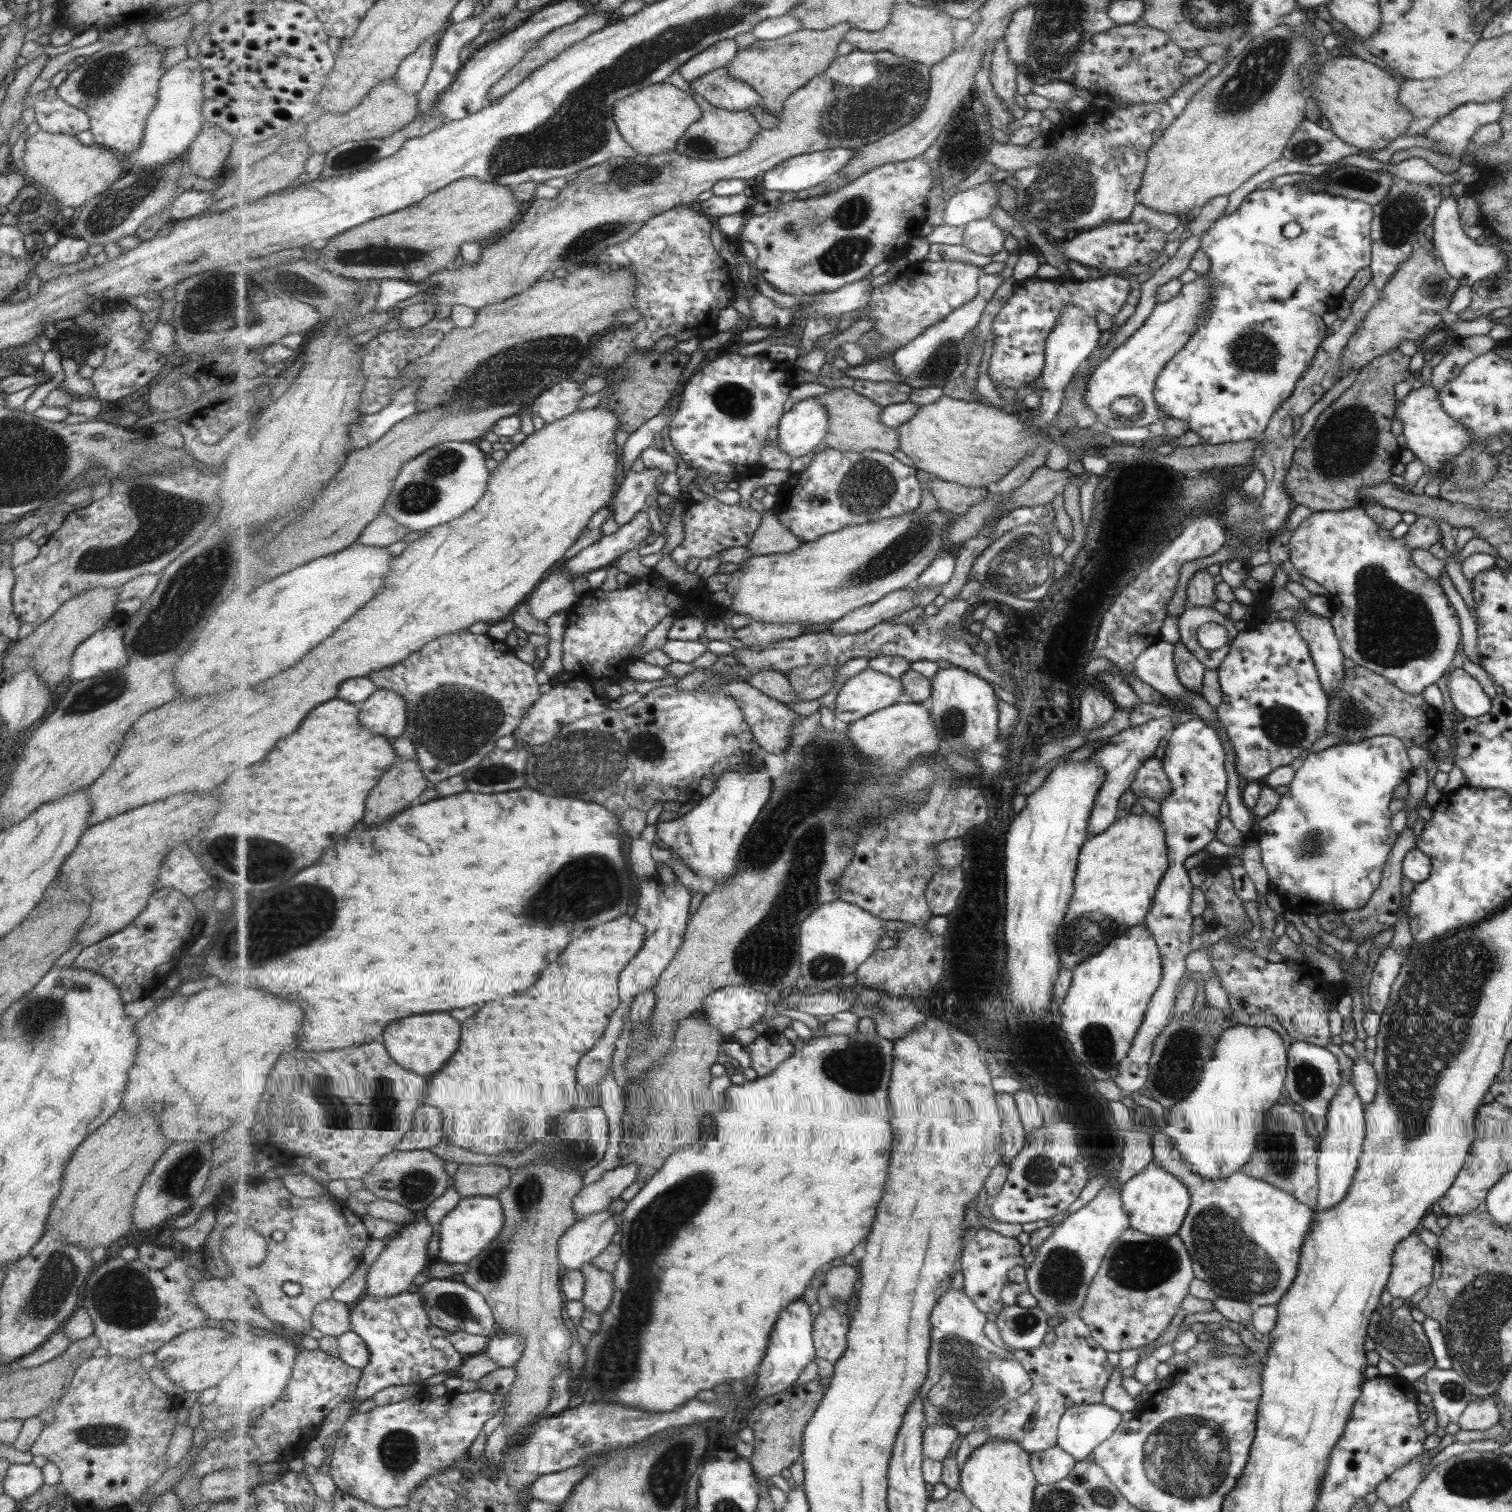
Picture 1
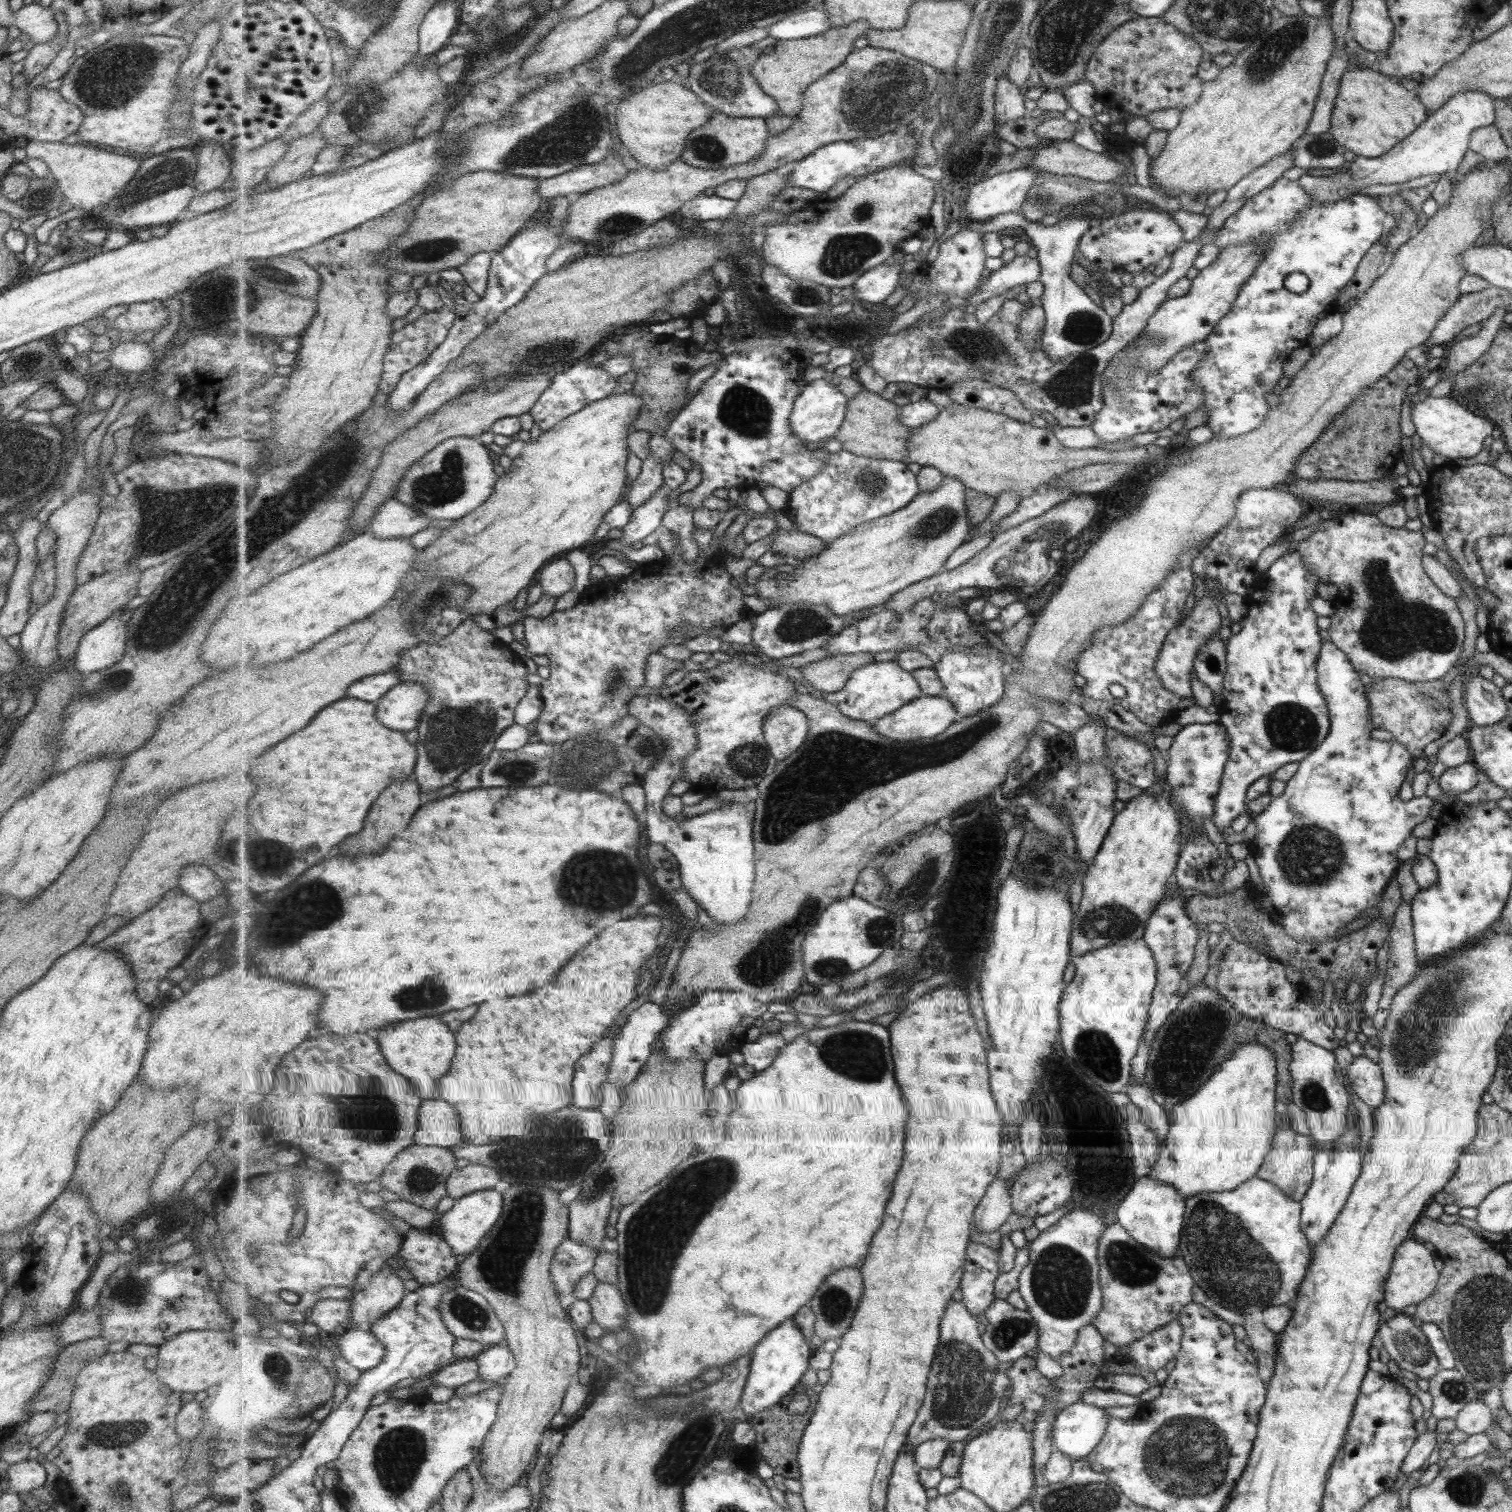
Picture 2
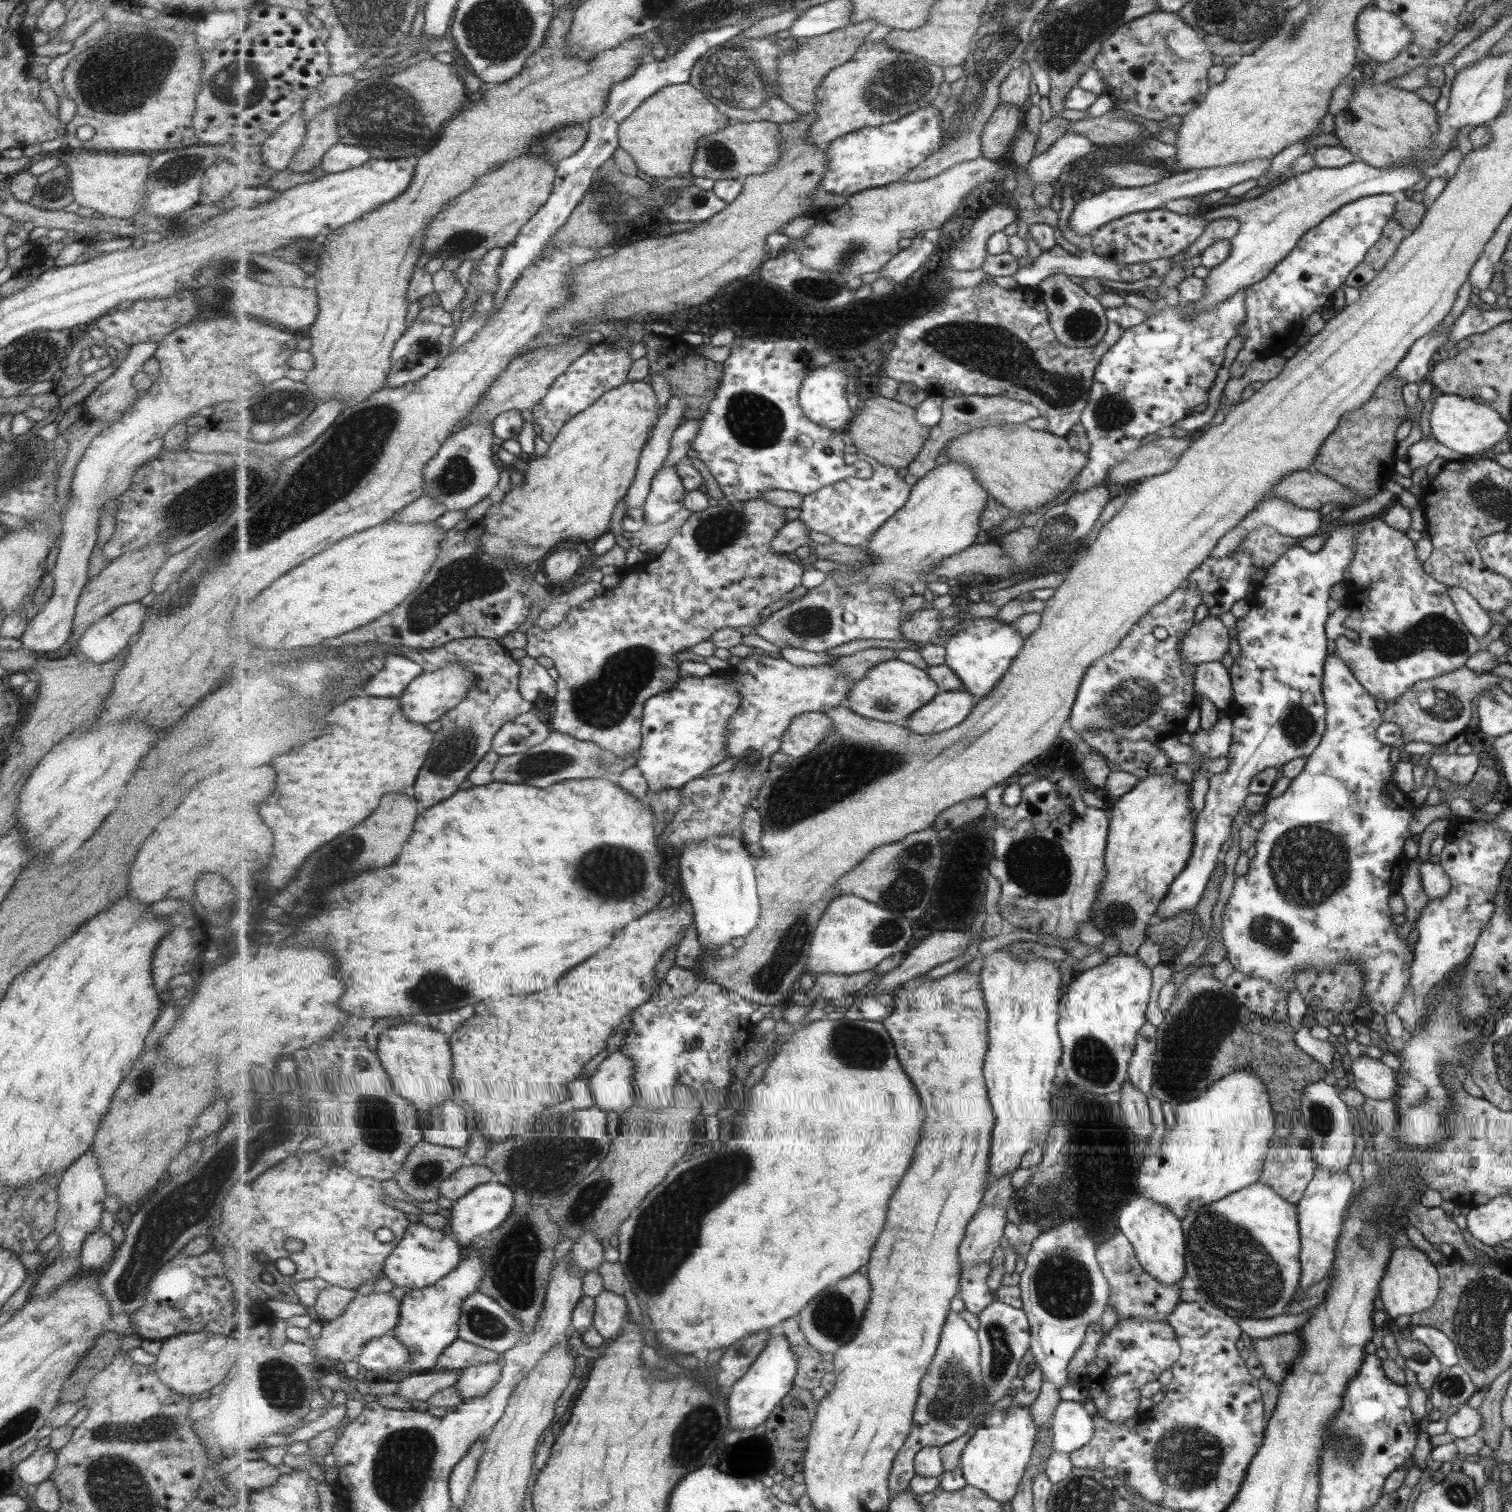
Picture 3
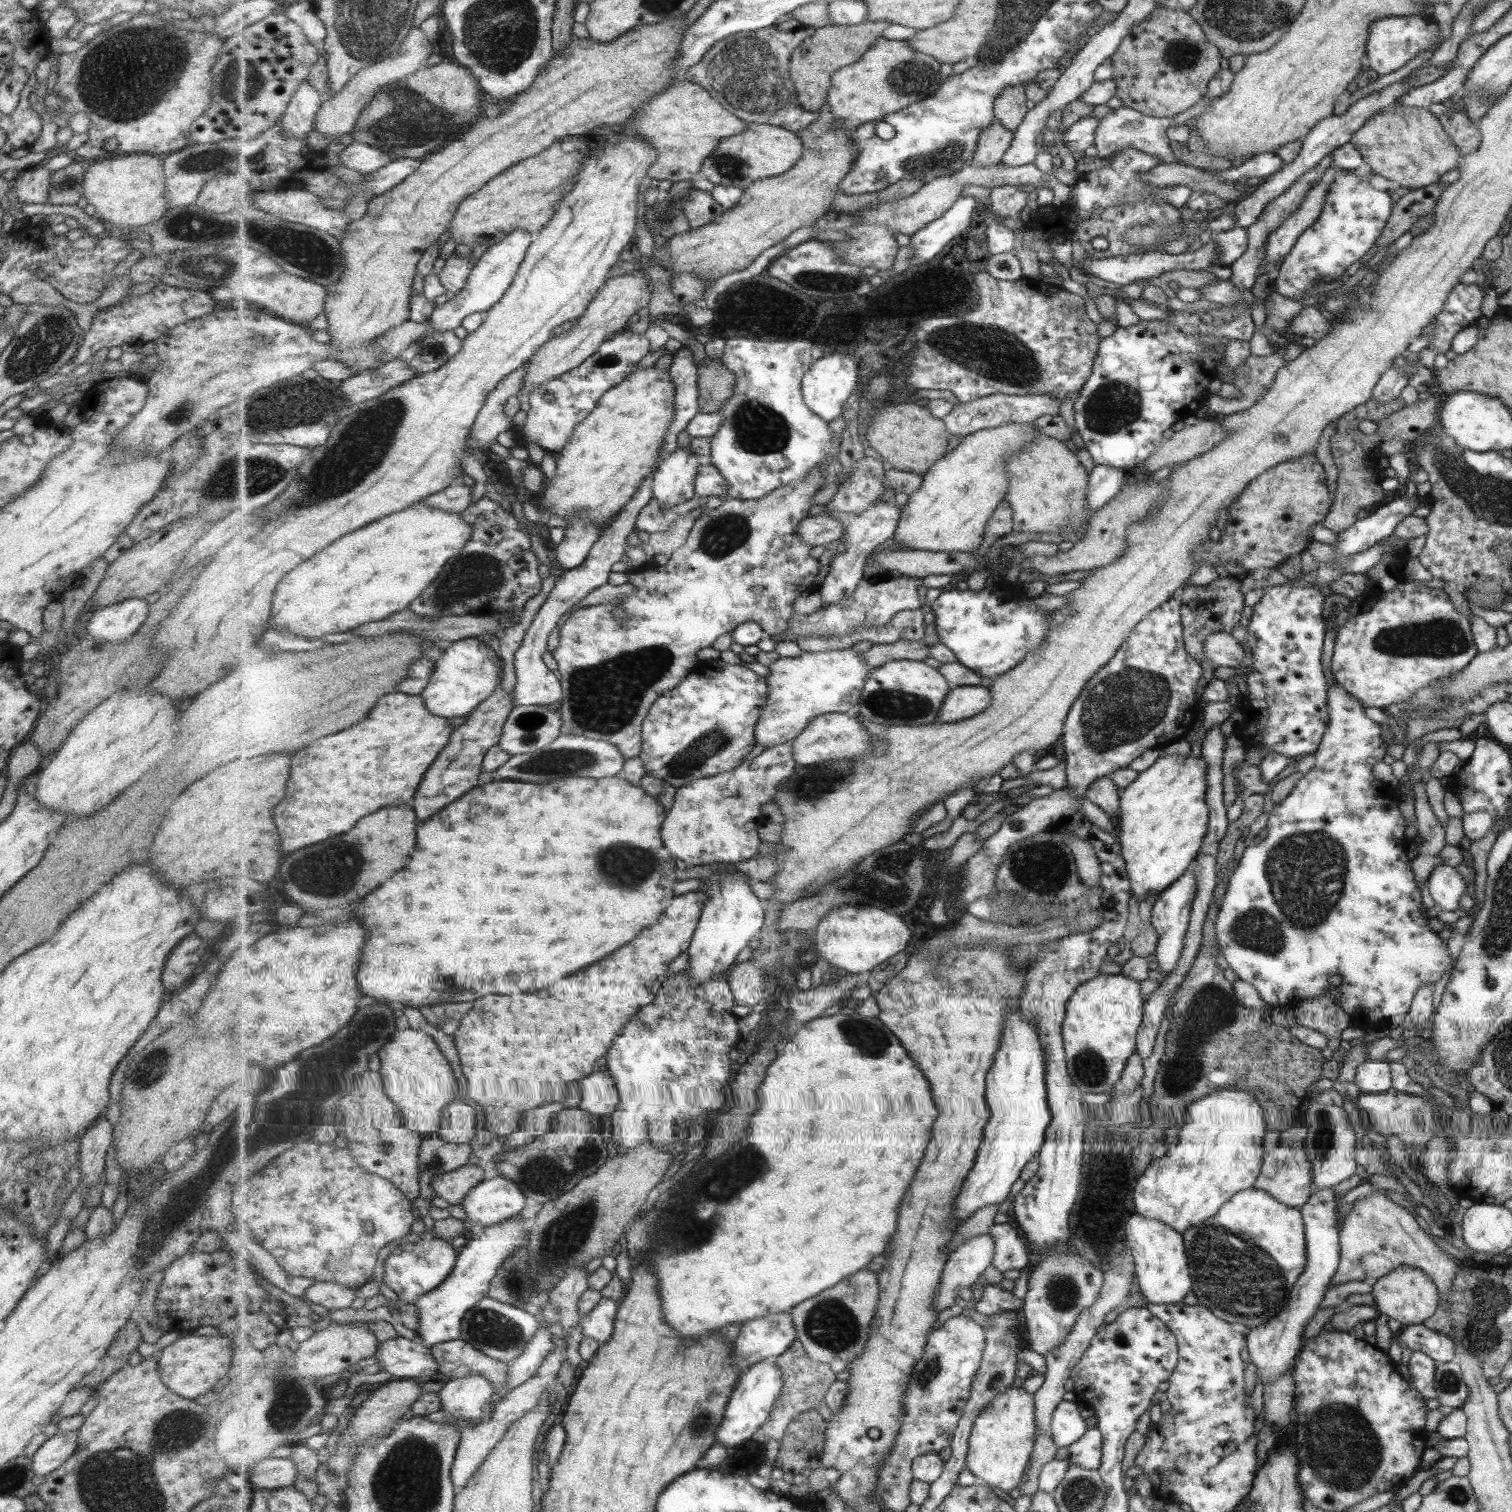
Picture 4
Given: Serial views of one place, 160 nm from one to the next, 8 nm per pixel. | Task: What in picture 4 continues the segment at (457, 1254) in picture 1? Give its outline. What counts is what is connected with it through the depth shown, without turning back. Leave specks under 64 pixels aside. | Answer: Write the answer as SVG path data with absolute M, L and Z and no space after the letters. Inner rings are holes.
M503 1175L486 1178L466 1196L463 1204L469 1224L499 1224L501 1221L519 1217L527 1204L527 1196L520 1184Z

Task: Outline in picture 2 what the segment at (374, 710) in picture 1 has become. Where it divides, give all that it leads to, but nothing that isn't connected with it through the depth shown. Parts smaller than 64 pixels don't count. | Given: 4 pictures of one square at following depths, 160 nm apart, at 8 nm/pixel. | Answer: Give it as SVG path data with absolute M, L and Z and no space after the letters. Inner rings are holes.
M402 682L377 702L377 716L381 716L389 728L409 732L419 728L429 702L430 692L425 685Z

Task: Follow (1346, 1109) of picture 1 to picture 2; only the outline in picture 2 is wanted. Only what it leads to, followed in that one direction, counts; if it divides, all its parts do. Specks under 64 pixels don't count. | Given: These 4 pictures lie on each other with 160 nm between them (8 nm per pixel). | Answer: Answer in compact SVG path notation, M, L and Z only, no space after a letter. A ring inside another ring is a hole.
M1354 1124L1349 1125L1349 1130L1344 1132L1336 1144L1334 1150L1318 1152L1313 1159L1313 1180L1304 1198L1300 1200L1300 1228L1301 1233L1309 1240L1309 1249L1315 1249L1319 1241L1323 1241L1325 1234L1344 1208L1352 1187L1355 1186L1359 1174L1359 1166L1362 1163L1362 1154L1355 1150L1355 1144L1359 1142L1359 1134L1355 1133Z

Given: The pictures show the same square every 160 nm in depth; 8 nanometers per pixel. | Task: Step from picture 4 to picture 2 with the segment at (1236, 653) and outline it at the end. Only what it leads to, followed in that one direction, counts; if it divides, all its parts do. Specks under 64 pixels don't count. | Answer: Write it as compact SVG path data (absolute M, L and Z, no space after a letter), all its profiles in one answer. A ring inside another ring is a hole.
M1205 593L1199 601L1194 603L1193 608L1181 623L1167 633L1156 664L1154 664L1154 669L1166 689L1174 692L1177 696L1182 696L1182 699L1192 696L1190 672L1192 672L1193 659L1197 656L1199 647L1205 644L1214 632L1218 632L1224 623L1217 613L1216 599Z

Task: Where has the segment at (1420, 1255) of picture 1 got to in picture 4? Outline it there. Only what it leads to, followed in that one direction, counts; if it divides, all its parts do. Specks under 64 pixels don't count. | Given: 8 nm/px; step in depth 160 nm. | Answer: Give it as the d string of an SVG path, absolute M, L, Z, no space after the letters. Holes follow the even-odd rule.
M1401 1265L1389 1275L1381 1277L1373 1285L1370 1293L1374 1299L1373 1308L1377 1314L1384 1314L1391 1320L1397 1320L1402 1328L1407 1325L1422 1324L1433 1317L1437 1310L1437 1287L1420 1269Z

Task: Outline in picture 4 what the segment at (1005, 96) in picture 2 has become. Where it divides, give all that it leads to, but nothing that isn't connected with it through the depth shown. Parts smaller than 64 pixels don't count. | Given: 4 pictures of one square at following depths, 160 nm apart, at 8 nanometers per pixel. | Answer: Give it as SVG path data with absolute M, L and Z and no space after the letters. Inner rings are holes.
M1000 122L993 123L981 133L973 163L977 168L1001 164L1003 155L1011 148L1014 132Z

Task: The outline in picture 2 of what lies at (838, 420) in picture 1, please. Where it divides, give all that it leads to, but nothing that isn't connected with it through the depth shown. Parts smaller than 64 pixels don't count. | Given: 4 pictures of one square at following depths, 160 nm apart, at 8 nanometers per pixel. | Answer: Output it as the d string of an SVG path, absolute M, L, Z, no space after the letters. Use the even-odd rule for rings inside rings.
M863 390L850 400L847 419L836 434L836 438L843 444L845 450L857 453L859 456L906 462L910 453L908 442L914 435L914 429L901 424L901 420L897 420L899 415L901 406L892 400L887 400L881 394Z

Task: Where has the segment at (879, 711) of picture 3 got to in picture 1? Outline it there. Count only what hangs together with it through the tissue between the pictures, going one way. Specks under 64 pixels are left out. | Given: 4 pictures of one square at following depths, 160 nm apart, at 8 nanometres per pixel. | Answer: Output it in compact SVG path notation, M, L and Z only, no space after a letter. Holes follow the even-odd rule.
M868 667L859 674L850 677L840 688L833 712L837 723L848 725L904 700L905 687L902 679Z

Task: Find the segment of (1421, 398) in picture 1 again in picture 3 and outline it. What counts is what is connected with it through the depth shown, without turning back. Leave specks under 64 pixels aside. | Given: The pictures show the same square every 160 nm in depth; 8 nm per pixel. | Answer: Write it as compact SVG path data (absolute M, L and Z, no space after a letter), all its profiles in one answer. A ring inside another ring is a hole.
M1443 394L1436 397L1429 416L1429 425L1430 434L1437 442L1466 457L1472 457L1485 450L1489 451L1497 442L1507 438L1509 431L1508 424L1501 420L1495 410L1485 404L1477 404L1469 397L1459 395Z

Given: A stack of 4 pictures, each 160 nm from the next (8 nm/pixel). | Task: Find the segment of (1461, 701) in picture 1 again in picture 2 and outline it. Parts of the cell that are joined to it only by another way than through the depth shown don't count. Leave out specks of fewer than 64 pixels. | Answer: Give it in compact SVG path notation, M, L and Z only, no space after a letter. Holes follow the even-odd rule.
M1470 676L1464 700L1470 724L1474 726L1491 726L1508 716L1508 706L1500 688L1493 685L1491 679Z

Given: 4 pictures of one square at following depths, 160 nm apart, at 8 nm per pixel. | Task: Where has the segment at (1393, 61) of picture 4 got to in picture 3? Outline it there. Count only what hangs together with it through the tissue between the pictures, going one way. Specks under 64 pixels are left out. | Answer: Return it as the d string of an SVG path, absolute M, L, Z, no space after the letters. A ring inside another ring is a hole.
M1368 6L1356 20L1358 47L1371 60L1387 62L1396 58L1412 40L1412 30L1391 11Z

